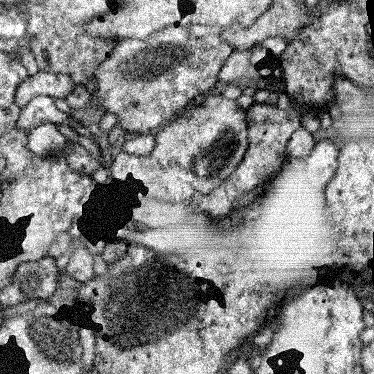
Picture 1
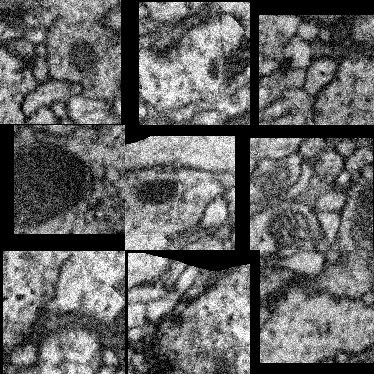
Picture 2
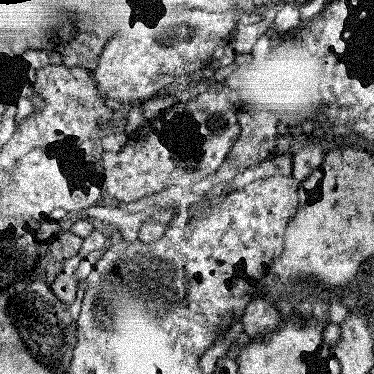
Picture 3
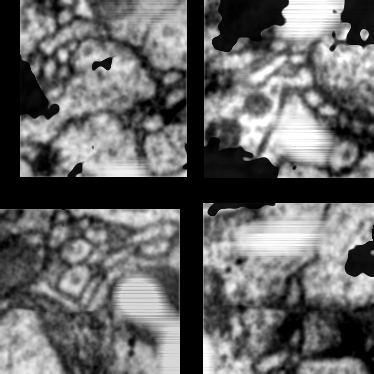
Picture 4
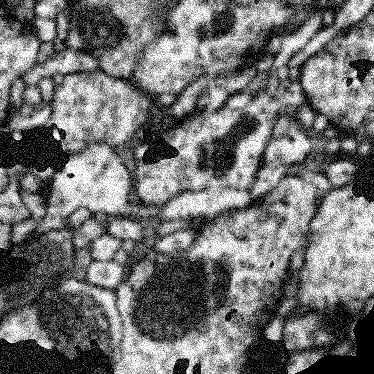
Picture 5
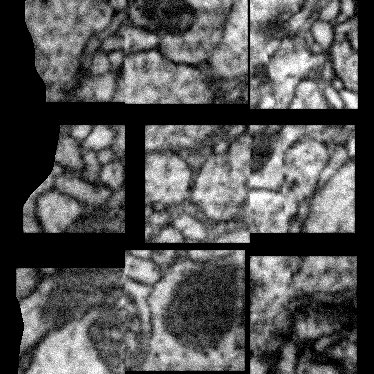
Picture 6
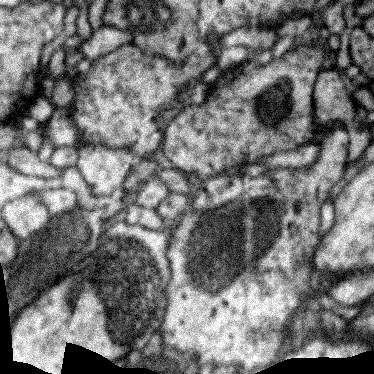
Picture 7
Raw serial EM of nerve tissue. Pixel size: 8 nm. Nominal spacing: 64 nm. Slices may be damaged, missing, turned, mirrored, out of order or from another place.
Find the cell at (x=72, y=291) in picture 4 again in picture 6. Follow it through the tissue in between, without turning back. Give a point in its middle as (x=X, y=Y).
(x=144, y=271)

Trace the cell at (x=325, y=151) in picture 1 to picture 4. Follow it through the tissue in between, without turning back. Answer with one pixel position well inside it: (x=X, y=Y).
(x=345, y=152)

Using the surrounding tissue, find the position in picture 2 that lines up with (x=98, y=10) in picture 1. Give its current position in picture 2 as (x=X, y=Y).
(x=94, y=7)

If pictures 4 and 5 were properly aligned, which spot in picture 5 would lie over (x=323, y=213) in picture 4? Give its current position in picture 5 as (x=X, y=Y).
(x=320, y=202)

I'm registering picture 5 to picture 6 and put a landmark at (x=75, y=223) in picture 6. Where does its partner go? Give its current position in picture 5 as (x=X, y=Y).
(x=13, y=248)

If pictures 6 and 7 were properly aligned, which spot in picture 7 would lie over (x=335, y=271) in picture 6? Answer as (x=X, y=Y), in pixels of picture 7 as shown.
(x=368, y=236)

